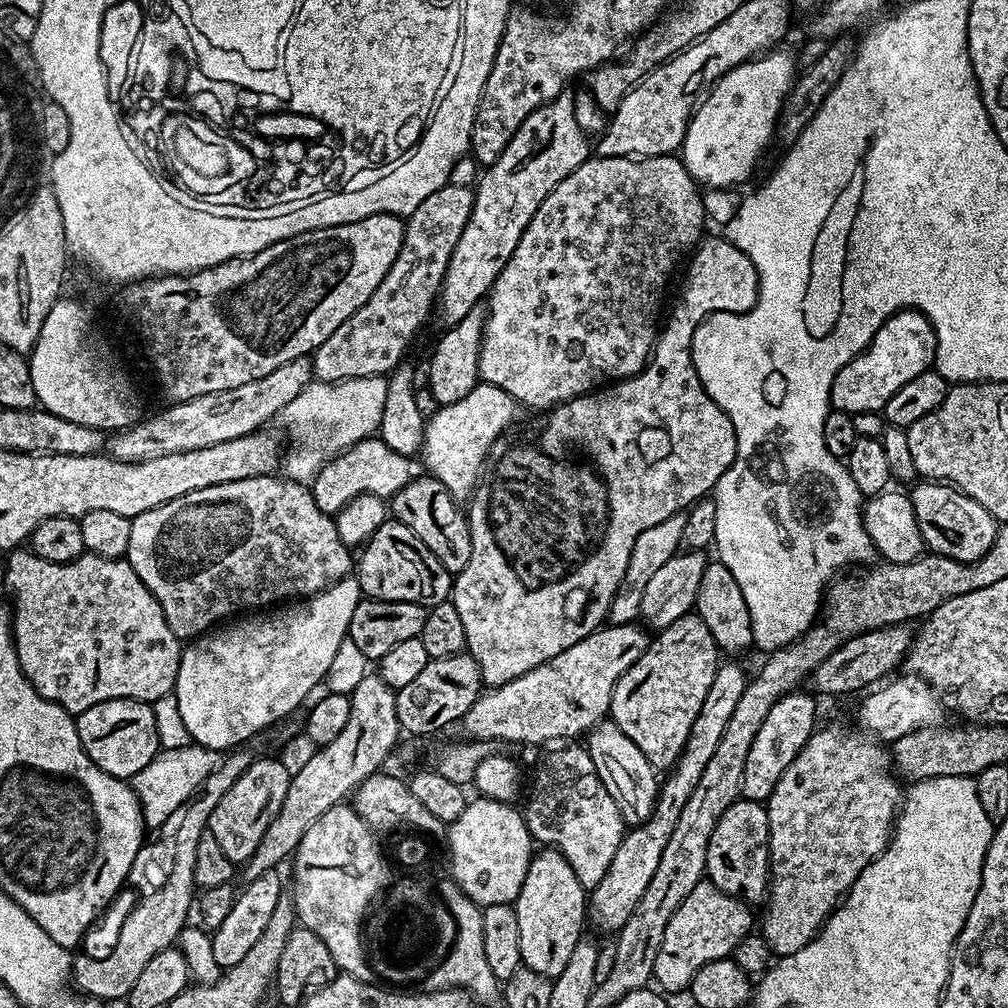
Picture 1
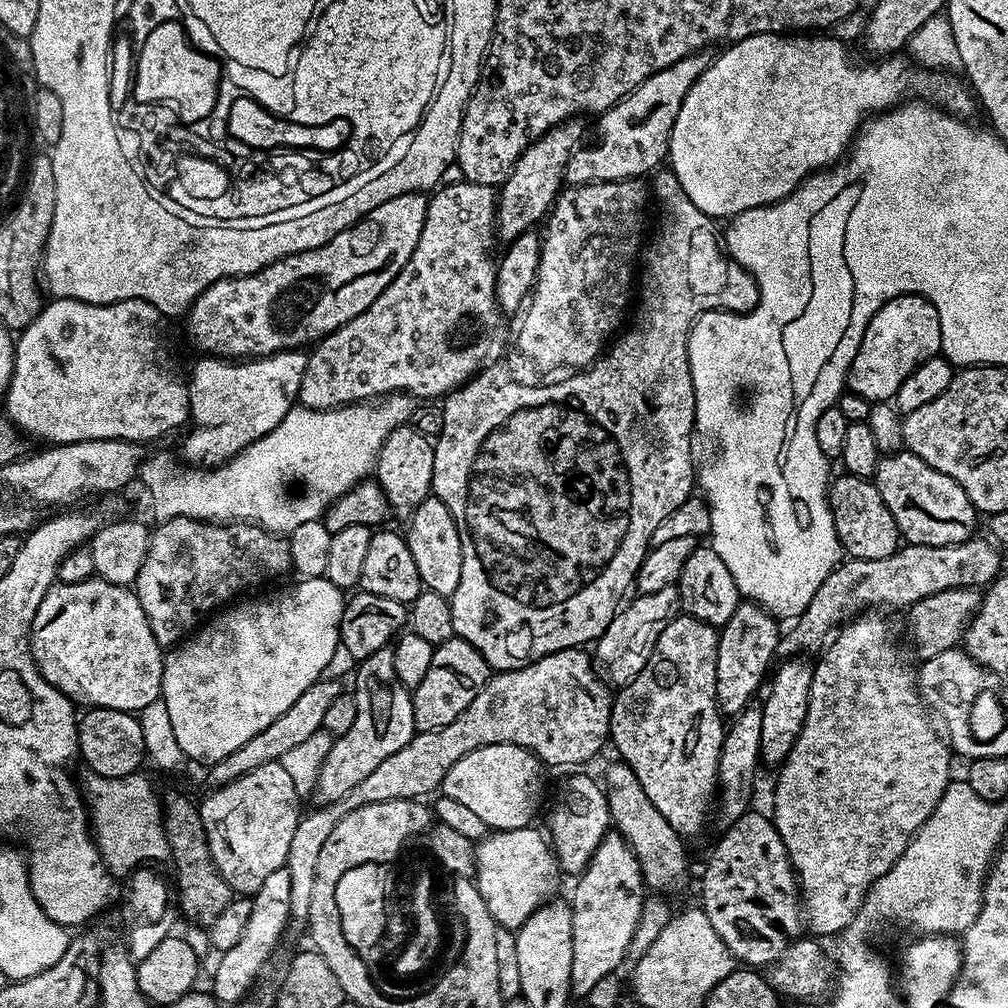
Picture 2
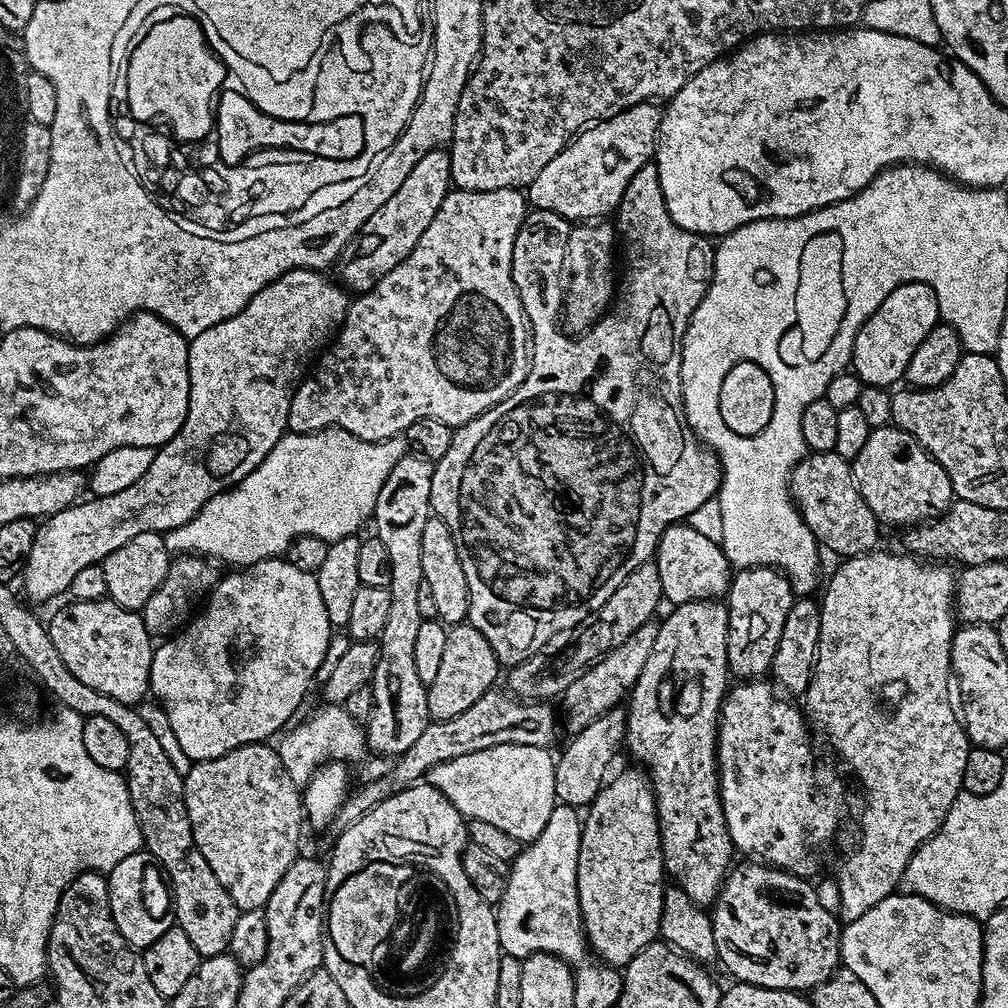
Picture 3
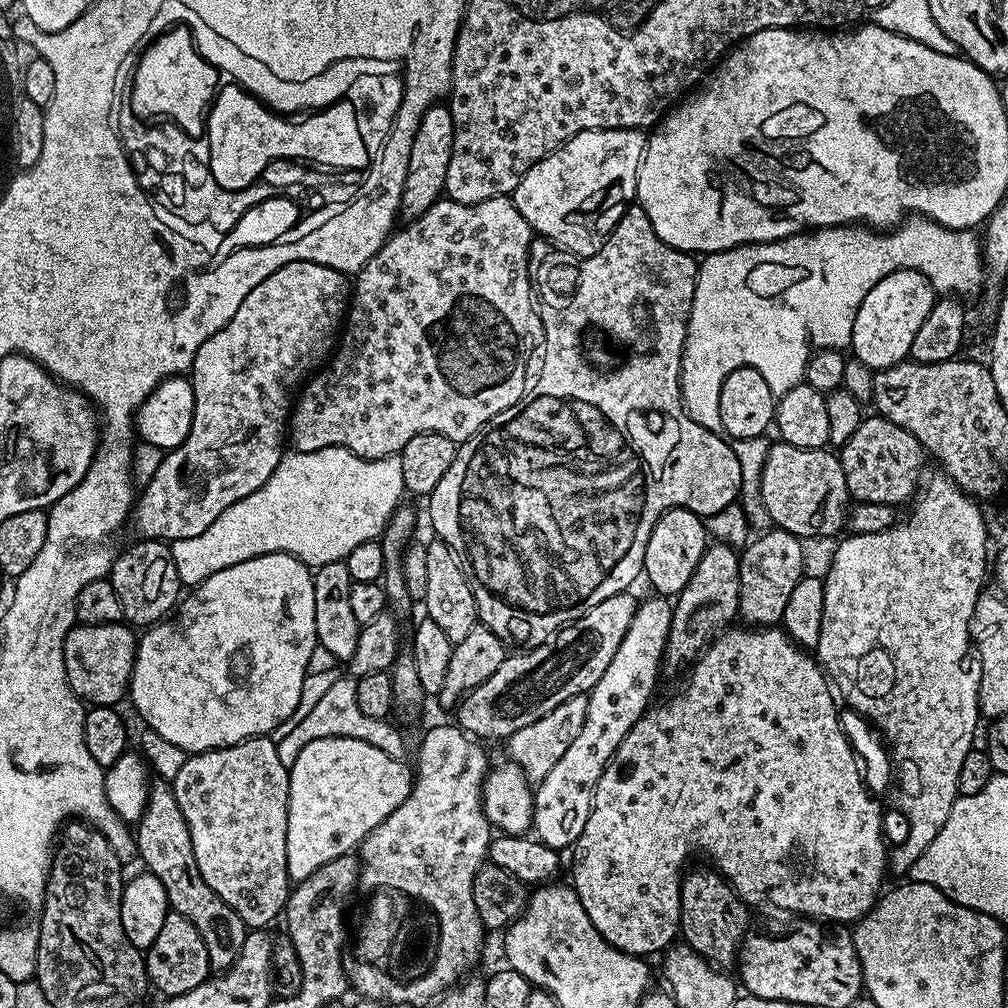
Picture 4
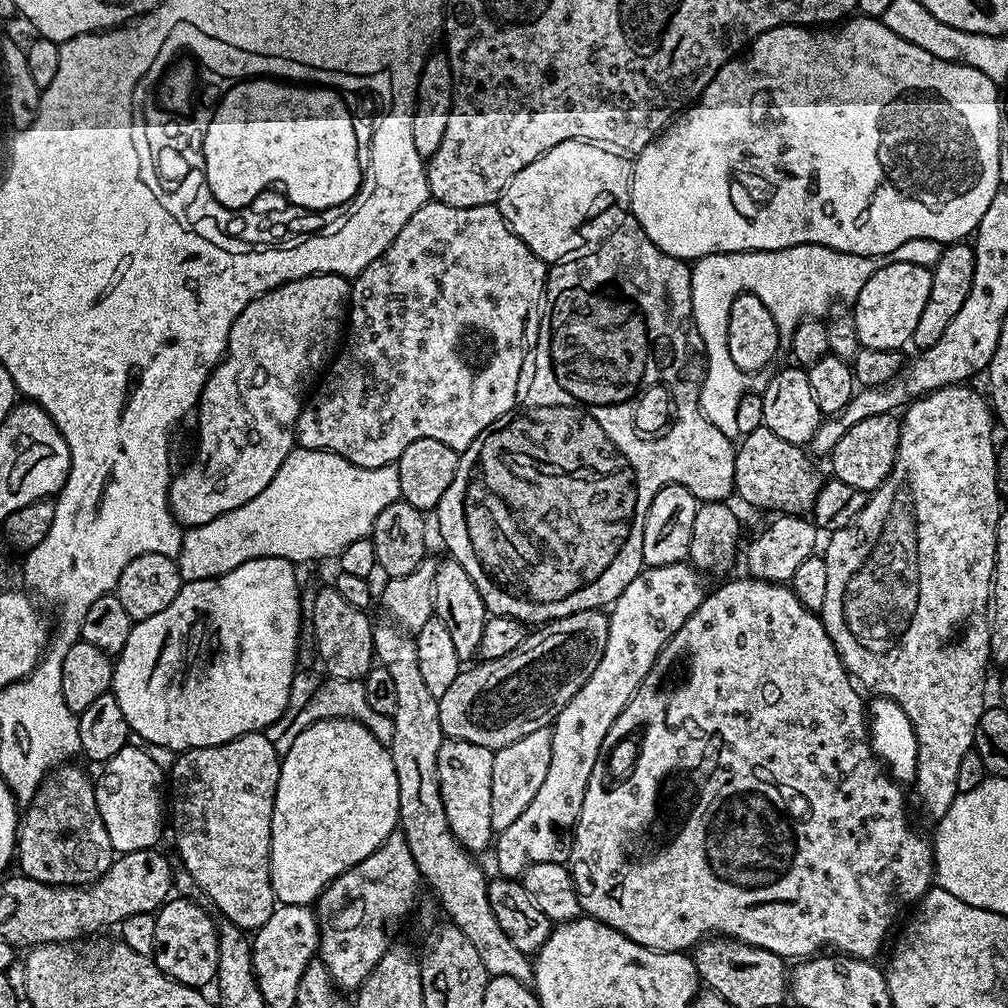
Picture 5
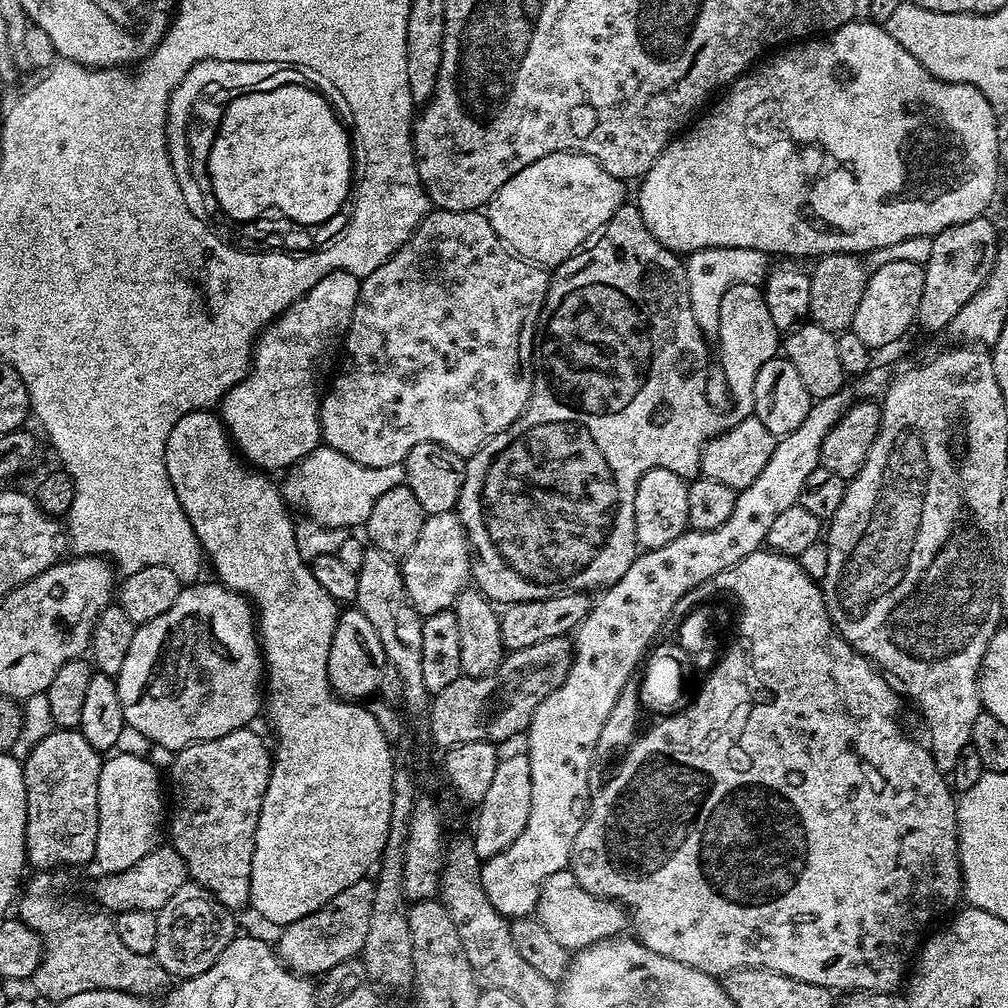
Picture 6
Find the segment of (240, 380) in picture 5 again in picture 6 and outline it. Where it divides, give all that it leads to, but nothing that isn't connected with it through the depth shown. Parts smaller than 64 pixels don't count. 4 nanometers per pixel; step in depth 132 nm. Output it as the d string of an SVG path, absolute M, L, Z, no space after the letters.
M349 272L326 274L260 333L247 376L222 397L218 415L237 453L251 467L268 474L275 468L288 470L321 447L322 385L329 379L348 335L360 282L361 277Z

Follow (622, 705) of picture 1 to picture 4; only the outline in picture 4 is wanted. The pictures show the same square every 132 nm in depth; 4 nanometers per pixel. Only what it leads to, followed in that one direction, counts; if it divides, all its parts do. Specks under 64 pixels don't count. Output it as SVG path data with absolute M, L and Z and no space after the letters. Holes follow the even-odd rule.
M725 542L709 543L690 582L686 582L680 595L675 597L666 649L667 659L695 661L717 633L727 629L737 619L739 611L740 558L737 549ZM715 867L685 871L680 882L680 930L683 943L689 944L702 958L717 966L735 965L742 952L748 925L749 905L741 900L731 884Z

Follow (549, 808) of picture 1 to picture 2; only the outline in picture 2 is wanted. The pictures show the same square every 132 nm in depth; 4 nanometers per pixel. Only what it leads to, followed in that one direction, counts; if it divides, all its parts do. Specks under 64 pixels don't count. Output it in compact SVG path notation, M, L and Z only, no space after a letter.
M574 774L561 784L548 812L546 830L556 860L565 875L576 878L584 872L611 824L607 793L598 780L596 782L586 774Z

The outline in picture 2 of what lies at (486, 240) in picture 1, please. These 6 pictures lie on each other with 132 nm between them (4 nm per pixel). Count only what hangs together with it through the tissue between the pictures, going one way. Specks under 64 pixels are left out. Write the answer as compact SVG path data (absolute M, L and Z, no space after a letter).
M561 126L552 128L546 134L539 136L516 159L514 170L498 188L496 232L499 239L501 236L504 242L511 242L523 232L535 229L547 217L557 196L562 191L568 171L568 159L572 157L577 147L578 141L576 141L575 134L568 129L568 126Z

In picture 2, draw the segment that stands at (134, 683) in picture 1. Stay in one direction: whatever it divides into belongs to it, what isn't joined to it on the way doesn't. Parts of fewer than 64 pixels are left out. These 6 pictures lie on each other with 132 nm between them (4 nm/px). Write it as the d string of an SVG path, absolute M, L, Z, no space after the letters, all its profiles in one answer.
M99 578L82 582L59 582L46 590L38 614L32 623L32 657L36 668L73 705L88 708L109 708L139 714L150 702L161 699L165 649L154 638L146 610L131 587Z

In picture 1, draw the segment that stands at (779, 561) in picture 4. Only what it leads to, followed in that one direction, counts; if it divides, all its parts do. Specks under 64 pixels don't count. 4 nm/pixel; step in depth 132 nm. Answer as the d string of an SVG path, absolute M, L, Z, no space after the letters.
M721 663L714 674L714 682L710 682L710 690L706 690L706 699L702 701L702 710L698 710L698 718L694 718L694 726L690 726L690 734L686 738L686 746L682 754L672 765L668 776L663 777L656 793L656 805L652 816L645 824L635 825L625 831L621 845L605 877L590 892L590 920L609 928L612 934L619 932L627 922L630 914L634 914L634 906L646 894L646 886L650 886L650 878L654 878L654 870L658 870L658 861L662 858L662 850L666 850L666 842L670 842L670 834L674 834L674 826L678 822L678 814L682 814L682 806L686 806L686 798L698 786L698 778L702 778L702 770L706 770L706 762L714 755L722 733L726 731L726 722L730 722L730 714L734 714L734 706L742 699L742 690L746 690L750 676L736 664Z

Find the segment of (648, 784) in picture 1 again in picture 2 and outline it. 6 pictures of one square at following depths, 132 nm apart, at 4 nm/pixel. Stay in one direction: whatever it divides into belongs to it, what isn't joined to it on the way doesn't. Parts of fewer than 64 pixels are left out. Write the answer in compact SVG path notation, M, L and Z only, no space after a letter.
M623 762L615 763L605 770L604 778L602 777L603 783L606 785L609 814L615 831L619 832L628 845L631 846L632 853L640 863L645 885L649 889L665 898L686 891L688 888L688 852L684 849L685 841L676 833L674 826L670 826L670 822L666 822L666 818L658 812L658 806L654 806L654 802L650 802L650 798L646 798L634 770L630 770L630 766Z

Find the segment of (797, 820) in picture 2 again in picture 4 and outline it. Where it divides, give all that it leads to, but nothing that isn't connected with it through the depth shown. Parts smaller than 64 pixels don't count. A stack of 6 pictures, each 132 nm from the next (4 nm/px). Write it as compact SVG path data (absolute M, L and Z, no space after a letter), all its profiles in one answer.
M937 474L932 481L925 483L922 494L915 497L911 505L912 513L908 516L905 524L893 523L891 528L882 530L876 534L848 534L845 540L836 548L836 553L832 556L832 565L828 568L828 576L823 577L824 581L824 609L822 610L822 634L818 638L818 646L814 649L814 655L822 665L825 673L830 677L835 691L848 699L847 707L855 712L866 714L867 719L874 725L876 732L880 734L884 744L890 753L891 763L894 765L895 783L900 783L900 804L904 807L904 816L908 819L908 833L904 836L904 841L895 849L888 853L887 871L892 872L896 878L904 878L909 875L918 862L922 850L934 842L938 830L950 818L950 810L954 806L958 795L958 770L962 770L962 762L966 759L966 754L974 746L972 740L976 736L976 723L982 720L980 710L980 699L978 690L980 689L979 671L970 669L964 665L964 659L970 656L970 618L974 614L974 606L978 602L984 584L984 571L990 568L990 552L988 556L988 524L984 521L984 516L980 513L981 505L973 497L968 496L953 480L949 480L943 474Z

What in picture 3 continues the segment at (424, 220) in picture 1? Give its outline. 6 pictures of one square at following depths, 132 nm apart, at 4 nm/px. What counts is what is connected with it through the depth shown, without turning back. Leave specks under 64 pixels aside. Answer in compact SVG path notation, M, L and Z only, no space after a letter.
M518 188L486 190L485 192L449 191L442 206L438 206L438 214L434 214L434 222L426 226L426 234L418 238L414 250L410 250L410 254L403 262L394 266L394 270L390 270L390 274L383 276L372 289L359 293L349 303L348 313L344 316L340 331L327 345L323 355L315 361L316 369L314 369L314 364L311 371L295 385L292 401L288 407L288 428L294 432L321 432L324 428L341 428L354 434L360 440L385 440L391 436L407 433L411 424L426 418L434 418L438 422L453 426L465 424L511 396L517 386L530 375L530 369L528 369L530 329L512 277L514 238L518 238L518 230L522 226L525 215L526 196Z

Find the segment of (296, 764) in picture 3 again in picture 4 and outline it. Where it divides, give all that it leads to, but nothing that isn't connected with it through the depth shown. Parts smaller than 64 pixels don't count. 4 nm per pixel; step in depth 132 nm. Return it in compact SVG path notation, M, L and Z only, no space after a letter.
M350 676L345 677L336 679L317 698L308 712L293 721L286 730L289 731L284 733L282 738L277 739L278 758L281 759L283 765L291 767L298 758L299 751L307 743L326 737L358 738L378 747L380 751L395 760L404 760L407 757L406 744L399 730L391 725L391 721L367 717L358 707L355 679Z

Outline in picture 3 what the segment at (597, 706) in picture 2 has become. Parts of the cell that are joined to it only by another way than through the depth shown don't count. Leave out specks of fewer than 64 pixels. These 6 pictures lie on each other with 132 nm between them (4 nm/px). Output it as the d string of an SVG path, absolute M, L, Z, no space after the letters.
M493 690L482 694L474 706L462 710L449 720L432 720L422 730L422 734L415 740L414 746L406 750L401 756L395 757L392 769L385 776L364 784L360 789L349 793L344 799L344 805L336 811L330 828L333 833L345 832L358 818L362 818L374 806L378 806L386 798L393 796L405 786L411 786L423 781L427 772L439 763L459 758L462 755L472 754L474 751L486 750L487 747L506 743L520 743L526 746L548 748L551 740L556 736L558 716L552 713L553 705L548 702L525 702L507 691Z

